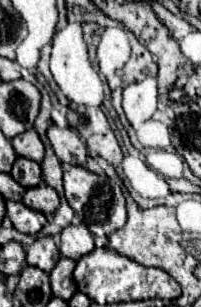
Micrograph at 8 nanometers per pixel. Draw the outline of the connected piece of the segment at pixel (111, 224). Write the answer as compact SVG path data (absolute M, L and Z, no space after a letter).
M72 166L64 172L64 194L74 212L80 214L86 228L98 238L108 238L126 224L126 202L122 188L110 178L102 178L82 166Z

